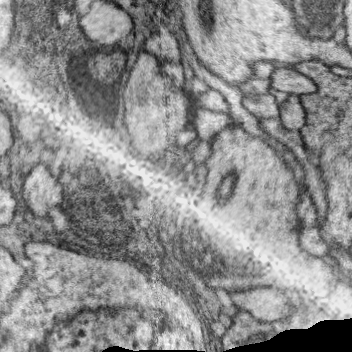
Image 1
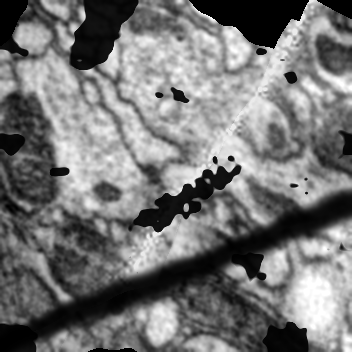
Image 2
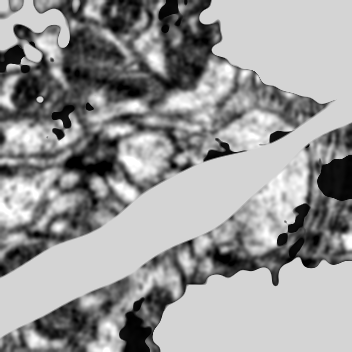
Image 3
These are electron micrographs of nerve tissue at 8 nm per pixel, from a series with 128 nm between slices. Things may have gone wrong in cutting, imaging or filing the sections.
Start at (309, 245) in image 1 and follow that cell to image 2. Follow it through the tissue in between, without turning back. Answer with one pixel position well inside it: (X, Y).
(90, 92)

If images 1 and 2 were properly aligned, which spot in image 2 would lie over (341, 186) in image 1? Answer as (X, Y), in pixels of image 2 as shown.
(144, 75)

